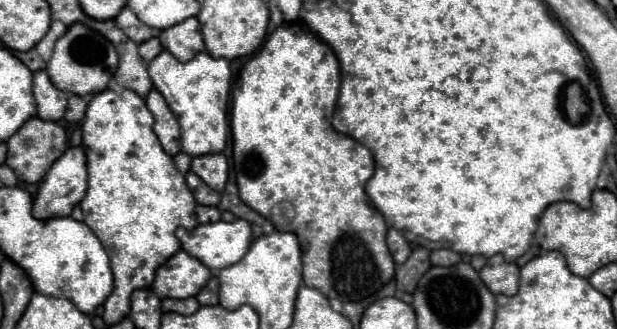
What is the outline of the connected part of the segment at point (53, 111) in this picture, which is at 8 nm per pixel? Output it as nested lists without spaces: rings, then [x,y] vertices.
[[[37,71],[33,79],[33,97],[37,103],[37,117],[45,121],[61,121],[67,109],[67,93],[57,89],[45,71]]]

